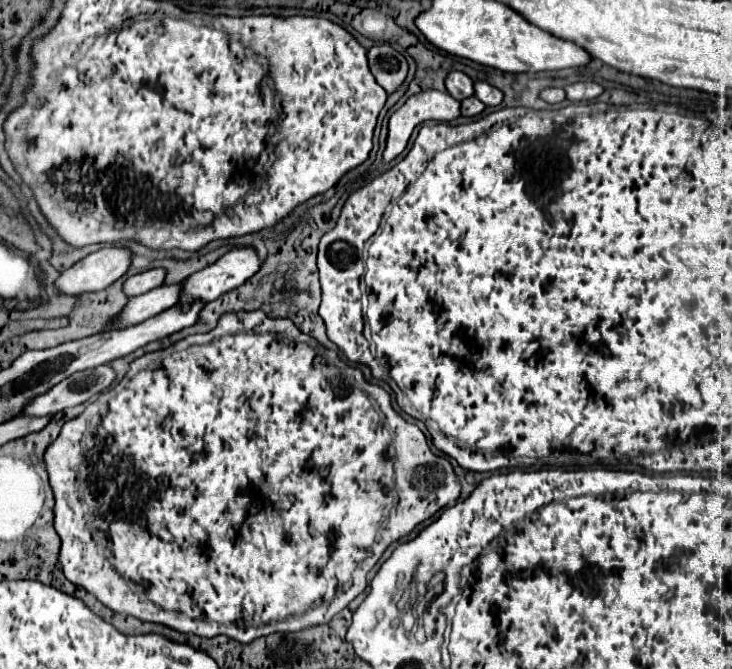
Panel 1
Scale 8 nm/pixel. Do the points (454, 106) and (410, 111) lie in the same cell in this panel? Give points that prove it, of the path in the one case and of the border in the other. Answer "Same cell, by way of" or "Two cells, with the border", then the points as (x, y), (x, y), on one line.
Same cell, by way of (418, 105)

